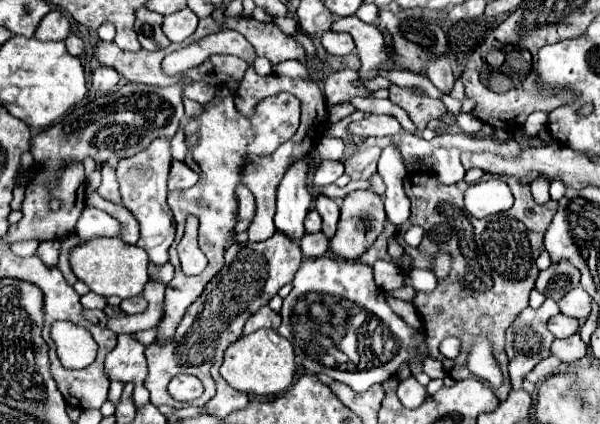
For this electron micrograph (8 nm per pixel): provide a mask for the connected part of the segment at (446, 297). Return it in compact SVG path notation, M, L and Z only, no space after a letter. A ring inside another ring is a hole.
M416 171L406 175L404 179L404 191L408 199L412 201L412 215L406 223L400 225L396 233L396 241L400 247L412 257L414 267L426 269L430 263L430 257L442 249L452 255L452 271L450 277L440 279L438 287L430 295L416 295L414 305L424 319L426 329L426 345L428 353L442 361L444 371L454 379L470 379L472 375L466 369L466 351L470 347L470 341L476 335L484 335L492 341L494 357L498 357L498 363L502 365L504 373L504 385L494 391L494 395L504 401L510 393L510 377L508 377L508 357L504 351L504 333L510 327L510 323L516 319L516 315L528 307L528 295L534 289L534 281L538 277L536 259L540 251L544 249L542 239L544 233L552 221L552 213L556 213L556 201L548 201L544 205L536 203L530 187L526 183L520 183L516 177L506 177L510 181L510 189L514 193L514 205L500 217L488 217L488 219L474 219L464 209L464 191L468 183L456 183L456 185L442 185L434 173L428 171ZM410 225L424 227L424 239L418 247L408 247L402 239ZM446 337L458 337L462 341L462 353L456 359L446 359L440 353L440 343Z

